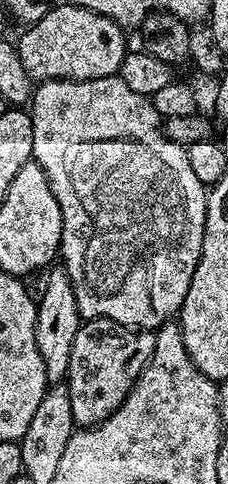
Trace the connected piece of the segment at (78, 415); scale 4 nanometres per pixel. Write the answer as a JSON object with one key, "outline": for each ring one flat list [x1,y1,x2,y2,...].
{"outline":[[90,318,82,321,79,332,75,332,75,344,71,344,71,360,67,375,71,414,78,427,88,428,97,425,107,416,111,416,111,412,115,412,119,404,123,404,123,400,137,383,137,378,143,372,143,368,151,360,156,343,157,336,152,330,124,326,110,318]]}

